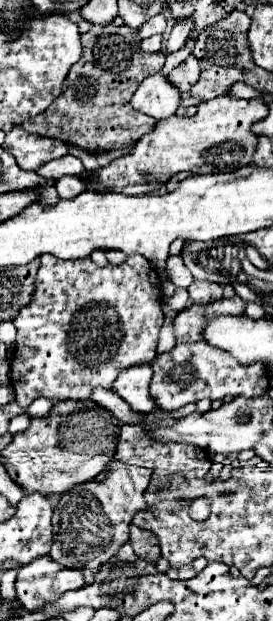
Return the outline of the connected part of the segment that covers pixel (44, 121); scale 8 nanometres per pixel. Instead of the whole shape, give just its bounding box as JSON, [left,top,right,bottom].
[23,26,165,154]

